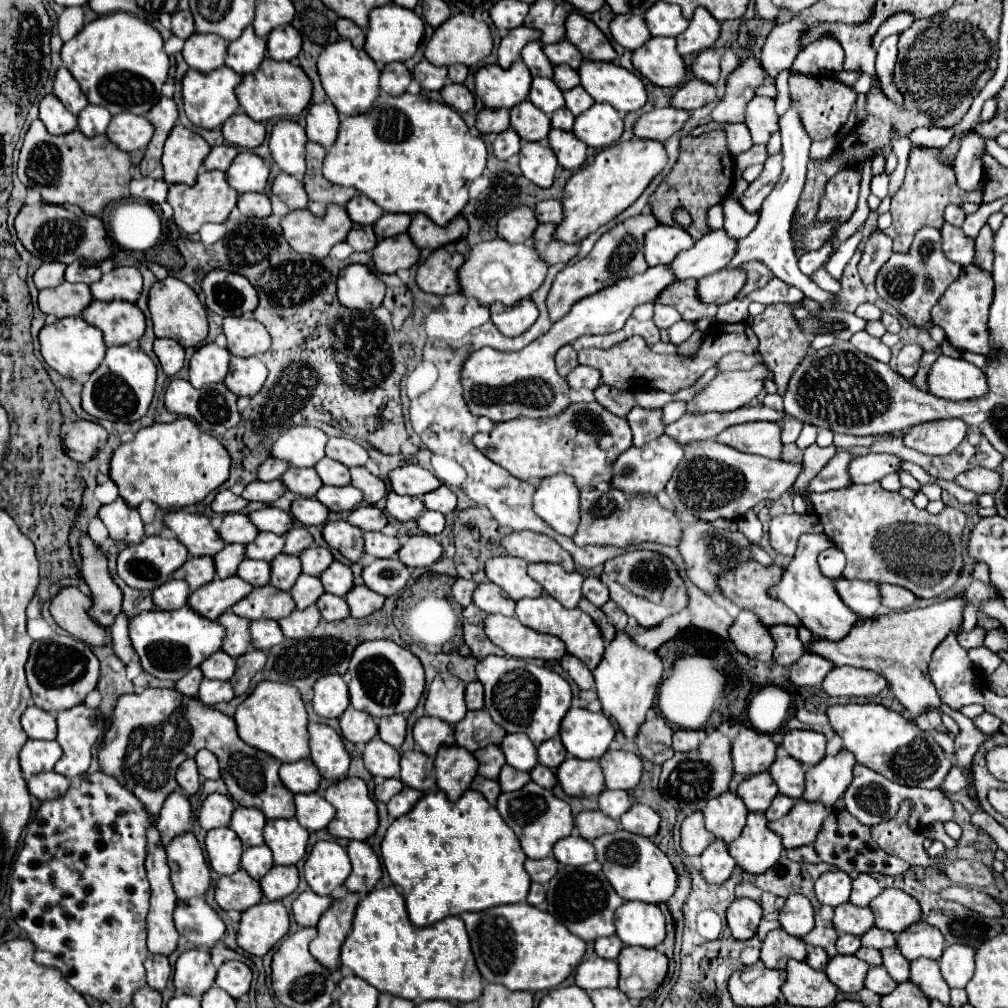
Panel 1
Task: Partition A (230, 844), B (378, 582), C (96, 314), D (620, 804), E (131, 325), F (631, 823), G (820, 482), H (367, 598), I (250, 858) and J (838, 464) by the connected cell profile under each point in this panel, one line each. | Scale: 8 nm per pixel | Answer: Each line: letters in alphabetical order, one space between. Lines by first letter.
A
B
C E
D
F
G J
H
I

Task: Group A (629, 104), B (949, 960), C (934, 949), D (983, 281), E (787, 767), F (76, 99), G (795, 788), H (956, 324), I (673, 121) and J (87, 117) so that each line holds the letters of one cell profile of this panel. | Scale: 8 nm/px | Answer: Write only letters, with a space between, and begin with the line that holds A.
A
B
C
D H
E G
F
I
J

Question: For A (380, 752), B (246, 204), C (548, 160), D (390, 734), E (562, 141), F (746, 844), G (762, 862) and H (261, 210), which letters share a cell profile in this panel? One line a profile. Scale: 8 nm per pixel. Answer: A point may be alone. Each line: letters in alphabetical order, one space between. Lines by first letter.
A
B H
C
D
E
F G

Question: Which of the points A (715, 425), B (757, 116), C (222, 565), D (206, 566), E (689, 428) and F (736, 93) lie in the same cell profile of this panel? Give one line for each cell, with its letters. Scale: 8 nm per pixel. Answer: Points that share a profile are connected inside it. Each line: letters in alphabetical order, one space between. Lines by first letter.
A E
B
C
D
F

